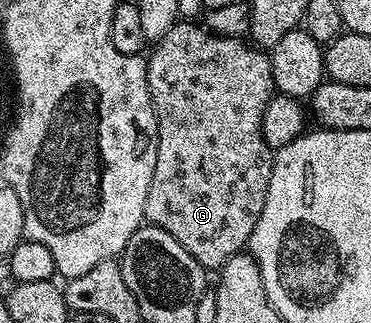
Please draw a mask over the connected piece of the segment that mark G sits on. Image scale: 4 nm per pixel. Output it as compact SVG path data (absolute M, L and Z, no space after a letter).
M177 22L171 29L167 29L167 33L163 33L161 39L152 44L153 52L151 52L151 47L147 55L145 65L147 85L151 93L153 112L157 118L157 156L155 157L155 173L151 173L151 189L147 189L145 218L152 226L167 229L167 233L171 233L171 237L175 237L175 241L179 241L179 245L183 245L183 249L187 249L187 253L191 253L191 257L195 257L195 261L199 261L201 267L220 269L224 267L228 259L246 250L255 225L259 221L259 213L263 213L263 201L267 201L267 185L271 185L271 169L275 151L263 137L263 113L269 102L273 100L275 88L271 61L262 48L250 45L244 38L232 39L214 35L208 27L200 22L197 23Z

